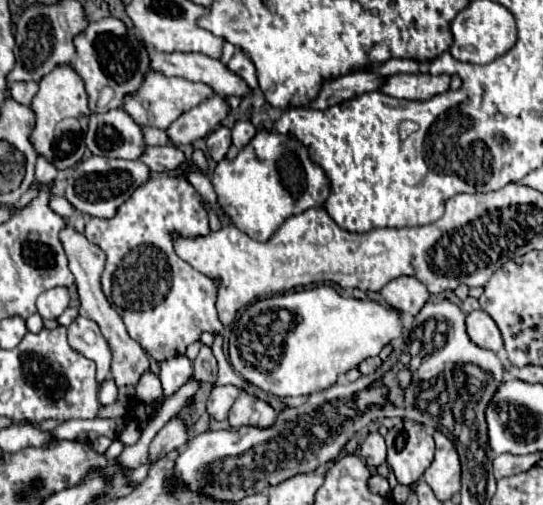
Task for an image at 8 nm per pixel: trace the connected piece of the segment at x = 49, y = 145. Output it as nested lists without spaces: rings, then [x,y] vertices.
[[[63,65],[57,67],[55,71],[51,71],[49,75],[45,75],[39,83],[39,91],[31,103],[31,109],[35,113],[35,127],[31,133],[31,143],[35,147],[35,151],[45,157],[49,163],[53,163],[59,171],[63,169],[71,169],[75,167],[83,155],[85,155],[85,139],[55,139],[55,127],[63,121],[63,119],[77,119],[81,125],[81,135],[85,133],[85,127],[89,123],[87,117],[87,93],[83,87],[81,77],[75,73],[73,67]]]

